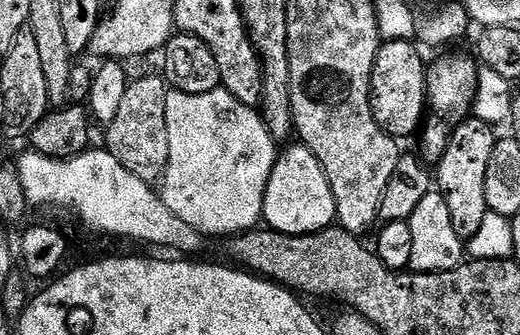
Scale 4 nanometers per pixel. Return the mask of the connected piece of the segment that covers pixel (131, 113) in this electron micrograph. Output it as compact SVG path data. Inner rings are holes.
M162 74L143 75L139 80L128 82L125 97L121 97L121 105L113 117L113 121L106 124L107 143L105 149L129 173L141 177L141 181L155 185L163 178L163 170L169 161L169 137L165 125L165 101L169 88L167 80Z

